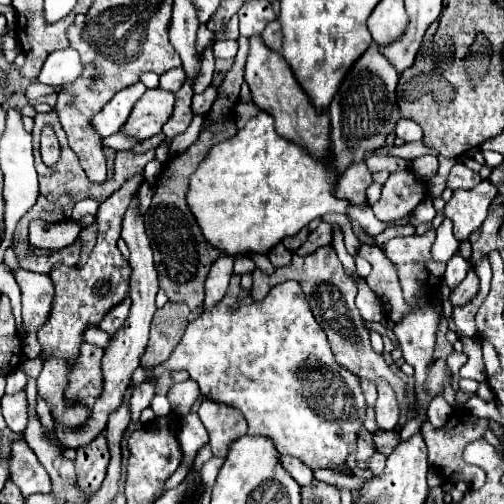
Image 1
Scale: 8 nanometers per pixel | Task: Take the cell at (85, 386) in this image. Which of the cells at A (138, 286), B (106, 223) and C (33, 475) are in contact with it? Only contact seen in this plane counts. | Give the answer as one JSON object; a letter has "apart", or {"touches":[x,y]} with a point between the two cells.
{"A":{"touches":[103,379]},"B":{"touches":[67,380]},"C":"apart"}

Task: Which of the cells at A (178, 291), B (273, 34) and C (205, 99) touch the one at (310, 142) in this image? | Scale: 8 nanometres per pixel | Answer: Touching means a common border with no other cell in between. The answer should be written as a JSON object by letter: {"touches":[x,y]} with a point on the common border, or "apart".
{"A":{"touches":[246,59]},"B":{"touches":[268,46]},"C":"apart"}

